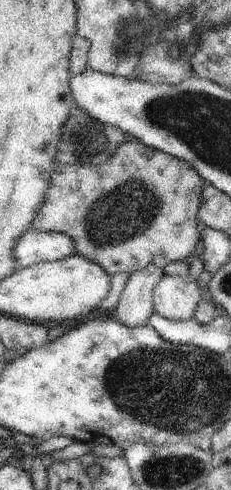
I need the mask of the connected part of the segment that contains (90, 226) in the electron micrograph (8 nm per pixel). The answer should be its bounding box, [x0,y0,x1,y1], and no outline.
[32,137,206,275]

